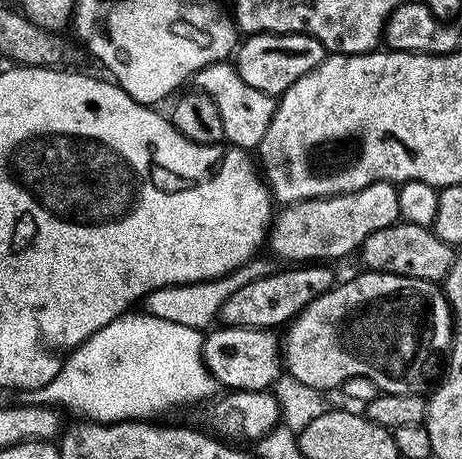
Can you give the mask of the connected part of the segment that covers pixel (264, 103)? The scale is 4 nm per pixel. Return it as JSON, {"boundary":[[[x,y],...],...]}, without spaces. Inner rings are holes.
{"boundary":[[[231,62],[205,66],[200,72],[195,73],[193,84],[217,106],[217,114],[221,116],[223,127],[223,140],[236,148],[258,149],[261,138],[265,136],[265,130],[269,128],[269,122],[275,113],[276,97],[261,90],[253,90],[253,86],[249,86],[245,78],[241,78],[241,74]]]}

